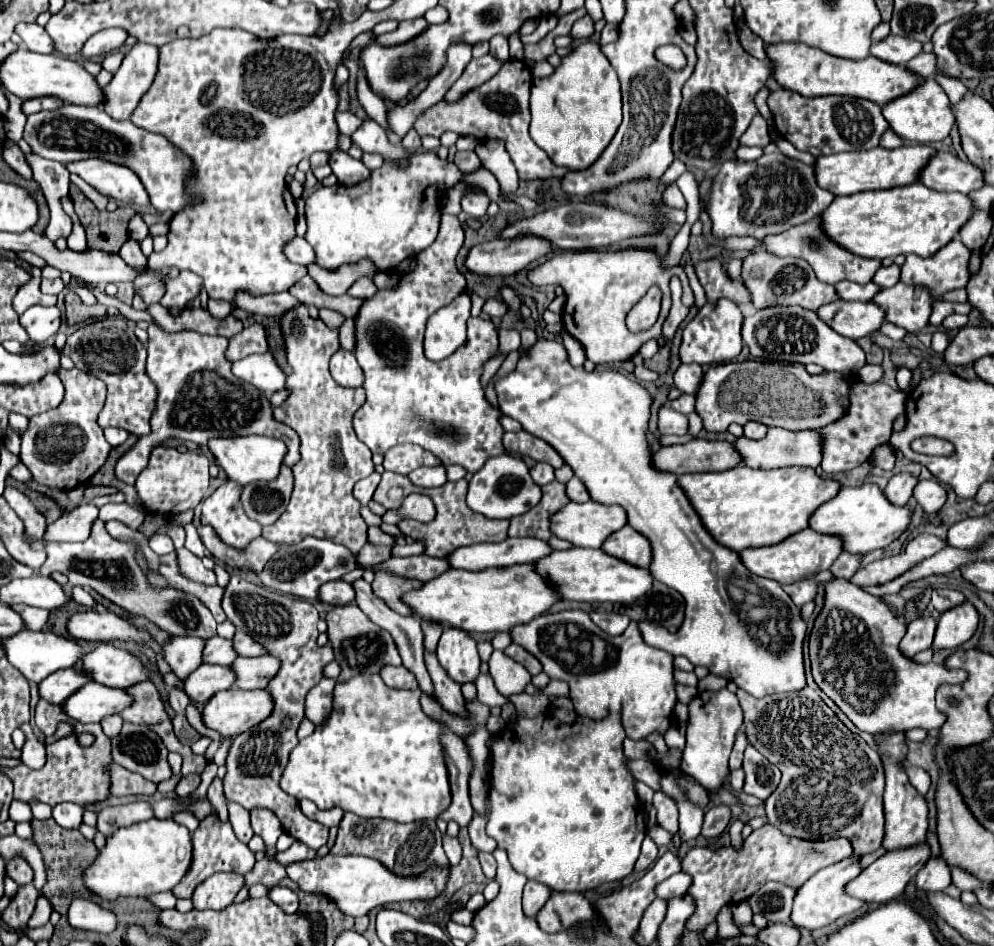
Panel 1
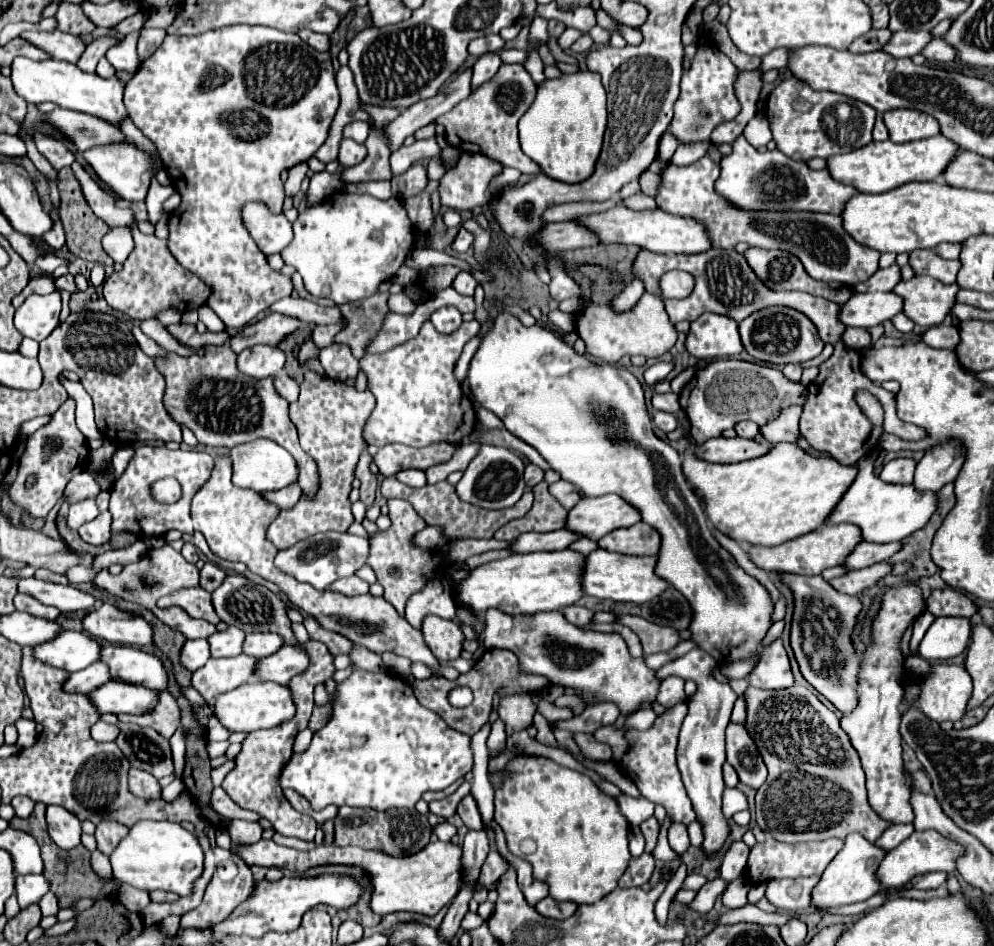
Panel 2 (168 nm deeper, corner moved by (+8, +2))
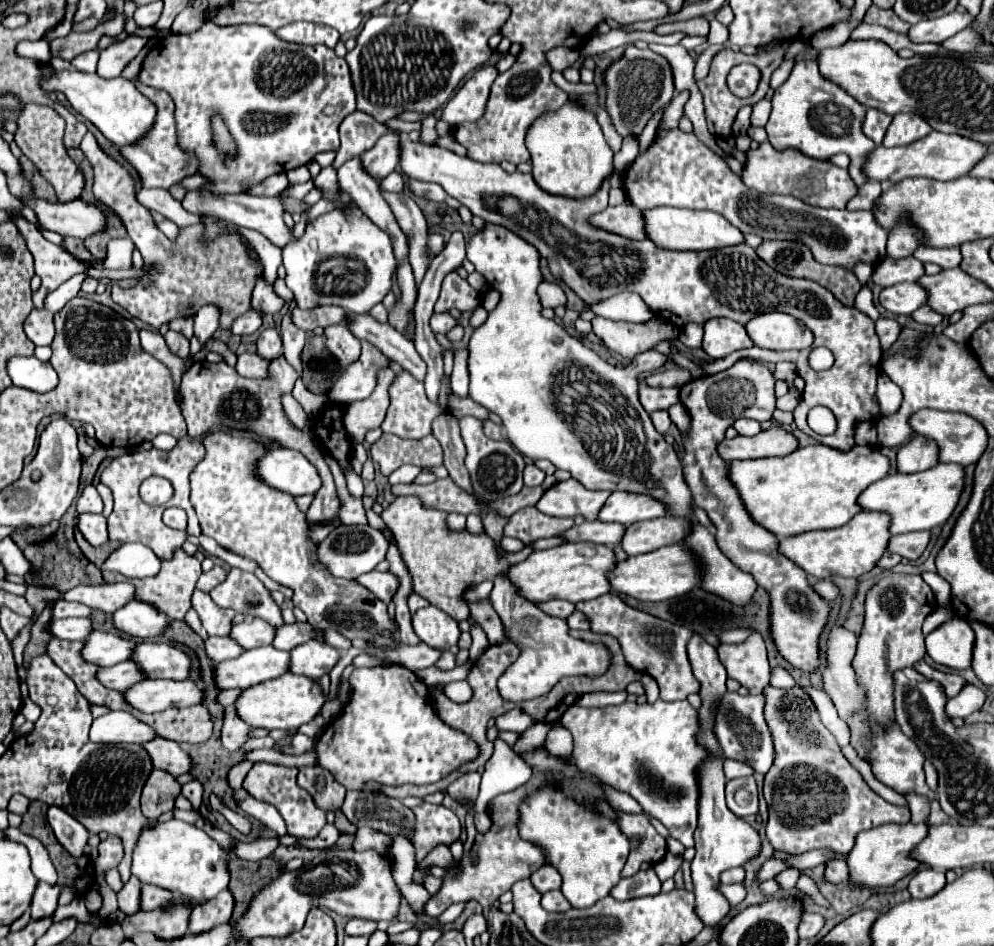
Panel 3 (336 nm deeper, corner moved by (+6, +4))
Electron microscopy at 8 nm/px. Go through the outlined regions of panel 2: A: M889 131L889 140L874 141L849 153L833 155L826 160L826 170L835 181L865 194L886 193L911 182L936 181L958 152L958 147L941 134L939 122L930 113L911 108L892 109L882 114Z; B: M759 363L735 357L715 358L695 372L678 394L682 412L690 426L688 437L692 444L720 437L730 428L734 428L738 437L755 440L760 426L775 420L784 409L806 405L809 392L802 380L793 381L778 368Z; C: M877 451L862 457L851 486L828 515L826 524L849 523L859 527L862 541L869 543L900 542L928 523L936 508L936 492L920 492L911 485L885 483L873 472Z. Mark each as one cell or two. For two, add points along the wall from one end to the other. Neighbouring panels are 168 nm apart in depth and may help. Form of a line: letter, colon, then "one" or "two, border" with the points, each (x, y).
A: two, border (940, 134), (907, 142), (889, 140)
B: two, border (759, 426), (752, 420), (744, 419), (740, 420), (734, 428)
C: one

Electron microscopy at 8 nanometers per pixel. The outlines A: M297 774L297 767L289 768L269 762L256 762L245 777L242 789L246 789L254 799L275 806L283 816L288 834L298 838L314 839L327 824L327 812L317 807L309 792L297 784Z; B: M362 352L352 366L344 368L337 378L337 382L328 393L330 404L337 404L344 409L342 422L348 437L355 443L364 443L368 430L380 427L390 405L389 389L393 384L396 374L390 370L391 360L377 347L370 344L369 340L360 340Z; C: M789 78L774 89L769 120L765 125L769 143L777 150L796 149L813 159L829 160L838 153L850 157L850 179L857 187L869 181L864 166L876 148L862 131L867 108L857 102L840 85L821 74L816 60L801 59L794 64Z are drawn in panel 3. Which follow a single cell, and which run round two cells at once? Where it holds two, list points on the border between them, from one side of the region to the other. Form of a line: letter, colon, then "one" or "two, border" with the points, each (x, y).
A: one
B: two, border (388, 368), (384, 367), (377, 374), (377, 382), (367, 398), (352, 400), (342, 406)
C: one

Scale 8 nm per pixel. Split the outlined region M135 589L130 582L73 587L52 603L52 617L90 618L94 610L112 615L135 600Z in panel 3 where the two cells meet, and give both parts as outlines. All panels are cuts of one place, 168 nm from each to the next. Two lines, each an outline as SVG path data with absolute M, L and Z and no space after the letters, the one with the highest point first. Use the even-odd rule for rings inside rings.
M130 582L108 583L96 586L79 585L65 592L62 598L76 601L112 615L135 600L135 585Z
M59 598L52 603L52 617L60 618L90 618L93 614L94 608L87 607L83 603L76 601L66 601Z

